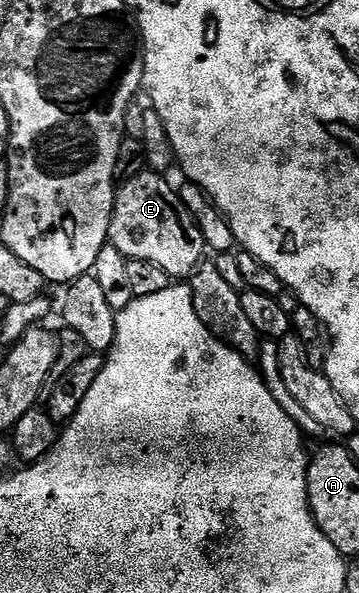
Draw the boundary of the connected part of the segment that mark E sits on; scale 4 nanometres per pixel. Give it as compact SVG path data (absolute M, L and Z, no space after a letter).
M145 171L123 182L116 191L108 239L129 261L154 263L169 279L188 279L205 260L206 246L194 215L182 203L179 188L168 179L155 171Z

